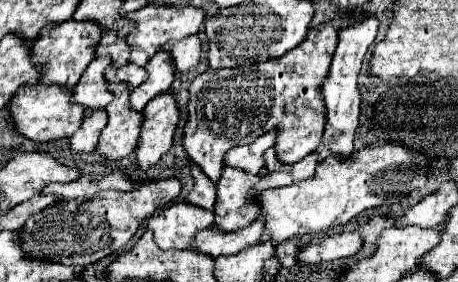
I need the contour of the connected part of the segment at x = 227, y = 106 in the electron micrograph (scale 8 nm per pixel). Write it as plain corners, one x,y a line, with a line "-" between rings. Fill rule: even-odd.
338,18
326,24
320,24
318,28
312,28
306,36
306,40
296,46
294,50
286,52
282,58
266,60
258,64
244,64
228,70
212,70
208,68
204,74
196,76
190,84
190,100
188,100
188,120
184,126
184,148
186,154
204,170
204,174
216,182
224,168
224,154
238,146
248,144
254,138
262,136
264,132
276,132
276,154
282,164
294,164
302,160
304,156
312,154
316,150
316,144
320,144
320,132
324,130
324,104
320,100
320,84
324,82
324,76
328,74
332,54
338,44
338,30
344,28
344,24
352,24
354,18

